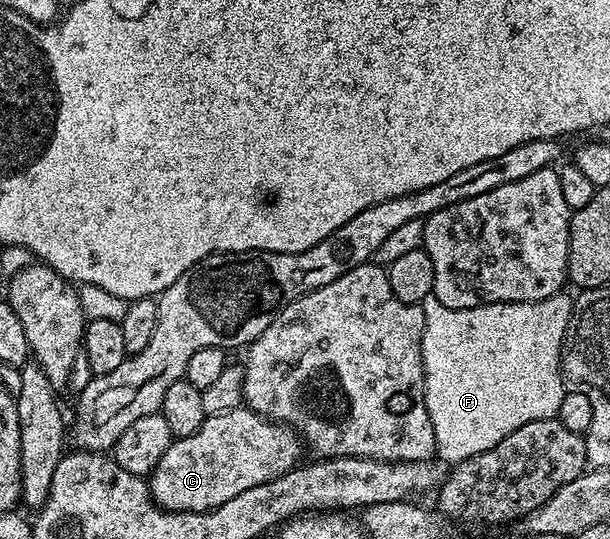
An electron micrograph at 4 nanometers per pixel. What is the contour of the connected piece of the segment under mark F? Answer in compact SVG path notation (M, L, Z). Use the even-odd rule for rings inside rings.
M561 291L550 295L546 299L527 301L526 303L503 301L502 303L479 305L469 309L445 312L443 314L445 316L444 321L425 320L424 334L420 344L420 354L424 364L424 402L426 403L426 411L430 415L430 423L434 427L434 435L436 436L435 456L437 458L441 457L444 461L450 461L449 463L470 459L472 456L502 443L502 439L506 439L512 432L518 431L523 424L535 420L555 418L566 392L564 378L560 375L560 349L564 345L564 336L572 318L573 303L573 298L571 296L567 297L566 294L567 292Z

